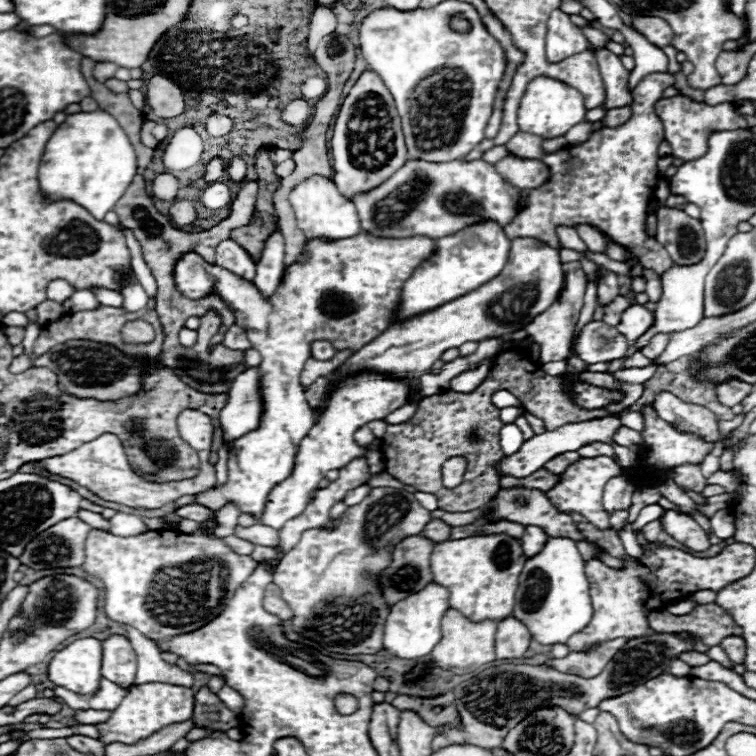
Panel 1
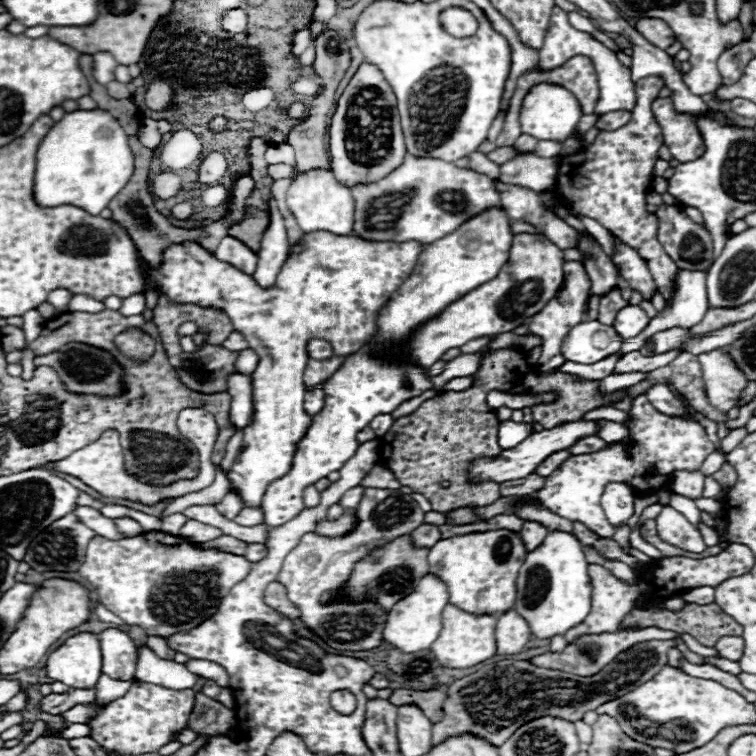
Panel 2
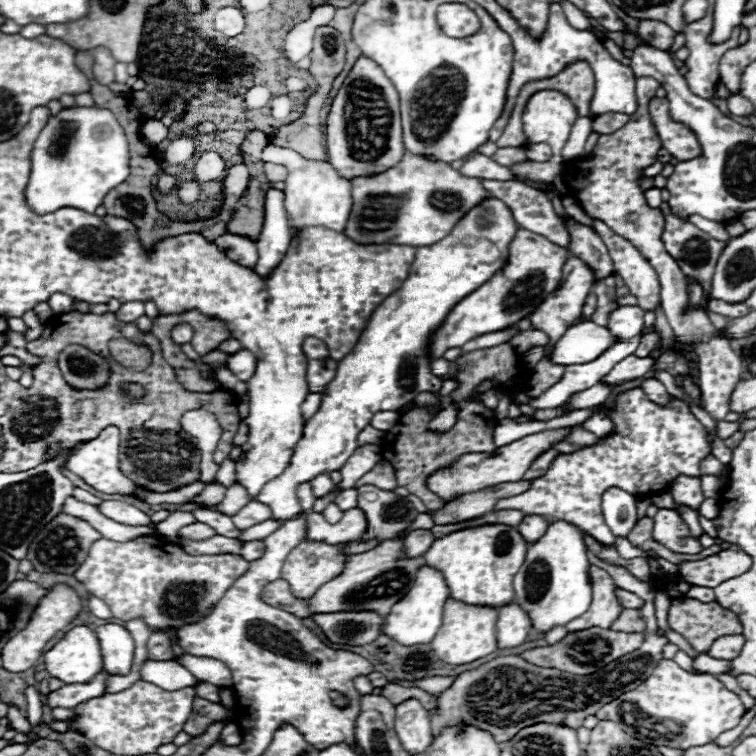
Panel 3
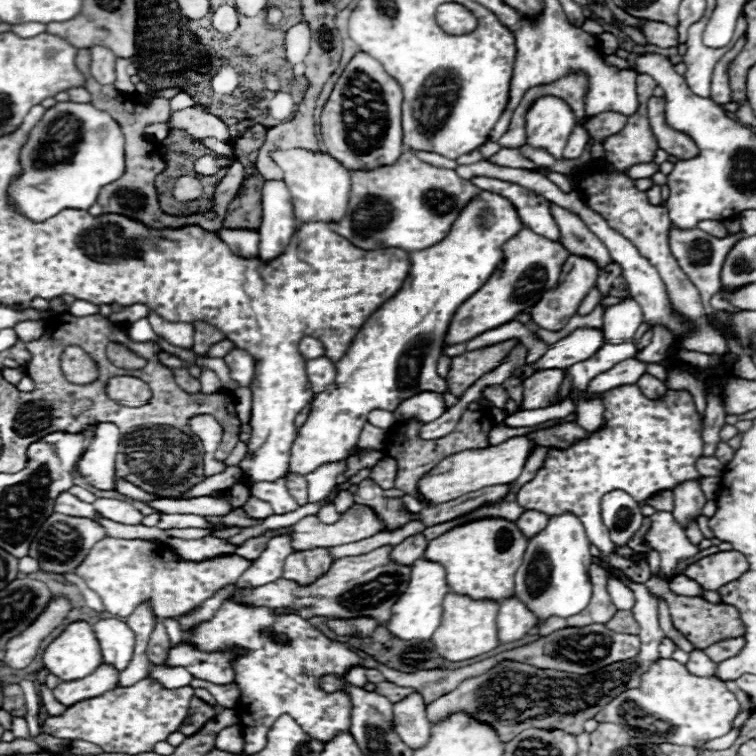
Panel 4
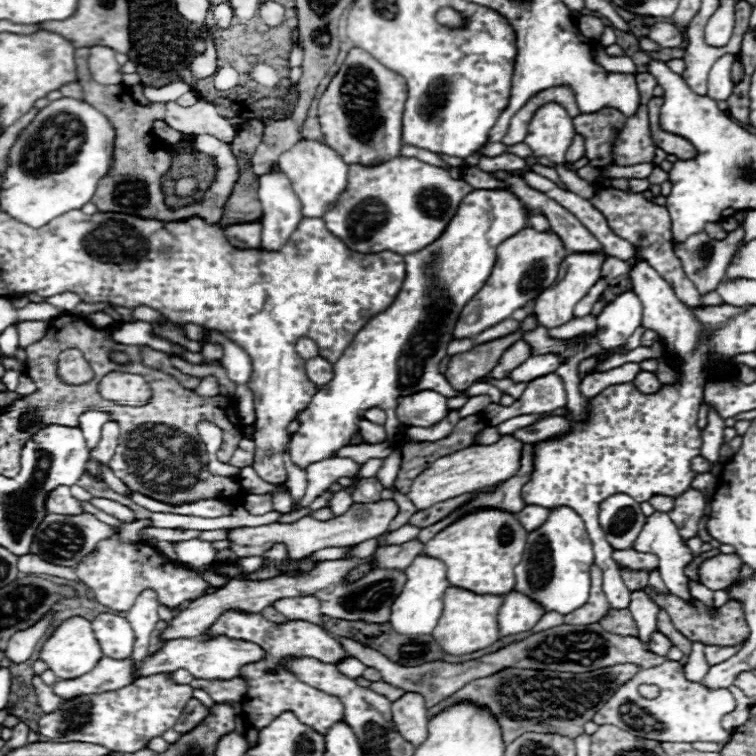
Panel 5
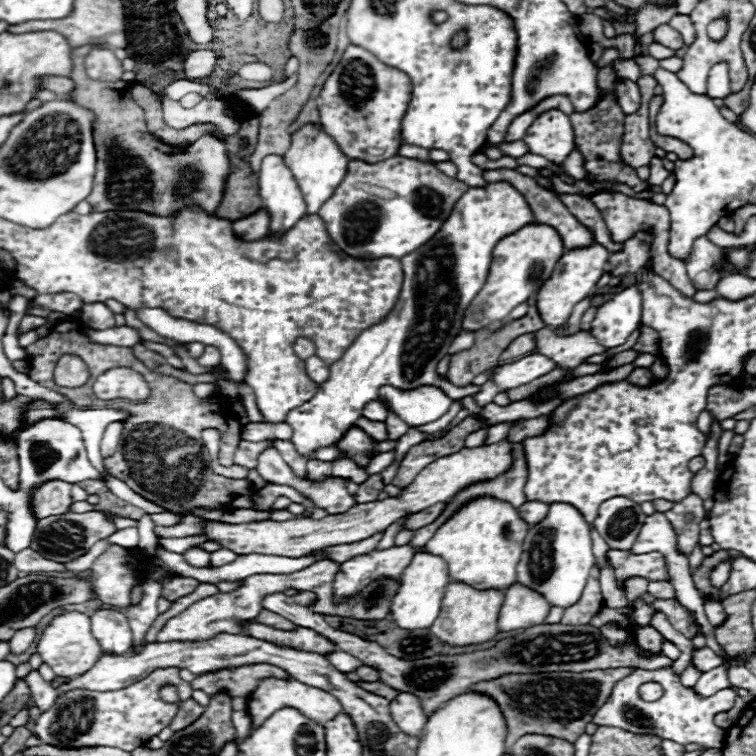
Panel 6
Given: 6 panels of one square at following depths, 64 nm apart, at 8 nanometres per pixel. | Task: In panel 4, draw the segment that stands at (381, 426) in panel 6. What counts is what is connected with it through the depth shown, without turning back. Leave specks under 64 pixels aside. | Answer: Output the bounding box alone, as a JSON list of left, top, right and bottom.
[358,422,386,448]

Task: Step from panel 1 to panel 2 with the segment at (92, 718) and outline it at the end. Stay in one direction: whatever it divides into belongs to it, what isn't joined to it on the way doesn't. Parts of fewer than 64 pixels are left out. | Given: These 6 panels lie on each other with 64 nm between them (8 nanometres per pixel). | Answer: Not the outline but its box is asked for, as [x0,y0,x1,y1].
[62,704,96,724]

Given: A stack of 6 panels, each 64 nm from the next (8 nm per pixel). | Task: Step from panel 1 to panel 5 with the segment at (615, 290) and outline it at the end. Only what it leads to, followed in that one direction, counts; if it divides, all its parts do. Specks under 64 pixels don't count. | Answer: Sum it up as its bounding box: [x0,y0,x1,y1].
[492,172,604,254]

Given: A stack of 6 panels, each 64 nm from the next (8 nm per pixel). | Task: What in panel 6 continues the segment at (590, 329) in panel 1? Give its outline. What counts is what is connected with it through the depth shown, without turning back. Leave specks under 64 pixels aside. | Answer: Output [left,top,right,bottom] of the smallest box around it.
[474,352,556,408]

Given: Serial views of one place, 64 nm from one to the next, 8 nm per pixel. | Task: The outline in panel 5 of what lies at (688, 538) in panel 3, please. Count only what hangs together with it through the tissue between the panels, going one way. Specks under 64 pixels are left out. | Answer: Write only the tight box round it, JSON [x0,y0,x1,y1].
[634,512,692,600]

